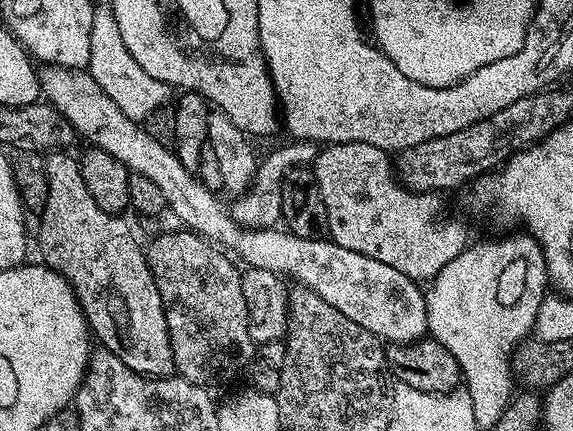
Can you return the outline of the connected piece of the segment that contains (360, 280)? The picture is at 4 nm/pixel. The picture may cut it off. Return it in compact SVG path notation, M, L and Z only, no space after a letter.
M47 64L39 69L38 85L48 105L71 124L83 141L85 138L85 143L110 152L110 156L122 160L131 173L154 180L162 196L166 196L170 214L193 234L223 248L241 263L244 261L245 267L292 277L296 281L293 283L318 292L318 296L338 308L342 316L350 316L354 324L362 324L366 332L385 343L417 342L428 334L425 291L411 278L402 276L398 268L390 268L390 264L382 264L382 260L373 260L371 256L362 256L362 252L350 252L350 248L342 248L323 237L300 238L284 228L250 230L239 226L232 218L231 209L216 199L219 198L217 191L203 186L199 177L187 170L167 145L154 140L141 123L130 120L130 116L98 88L87 69Z

